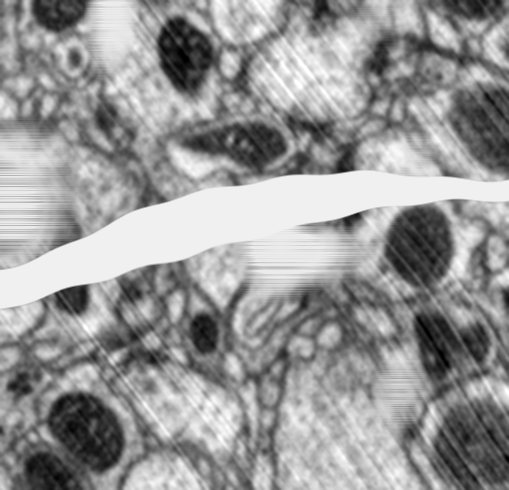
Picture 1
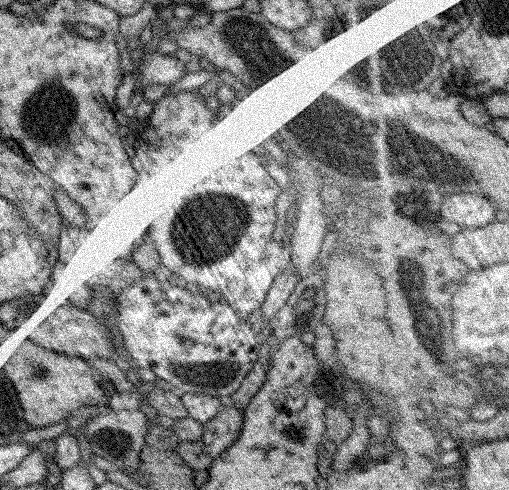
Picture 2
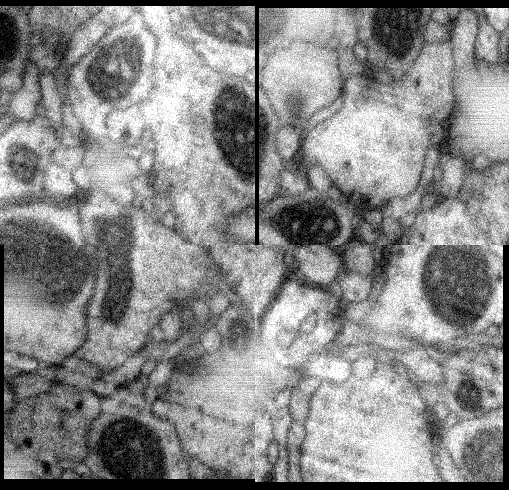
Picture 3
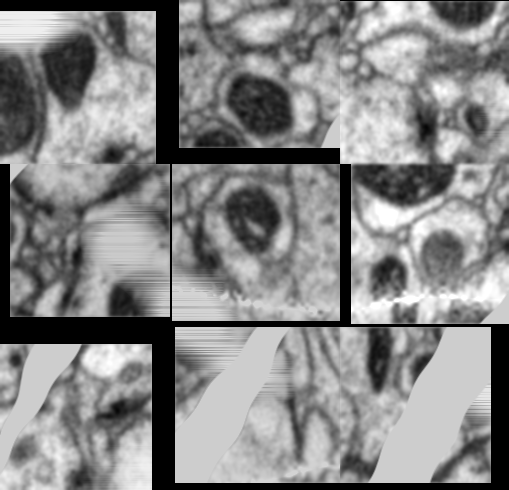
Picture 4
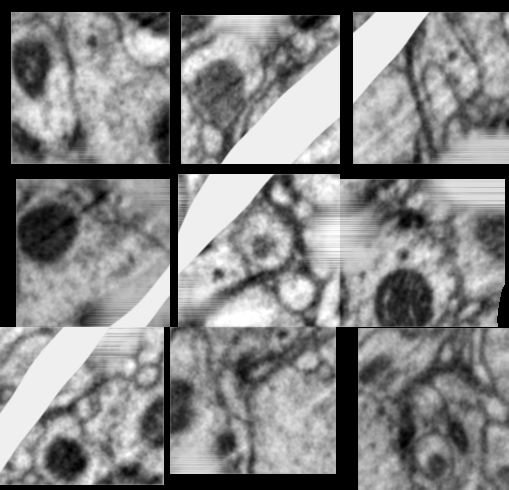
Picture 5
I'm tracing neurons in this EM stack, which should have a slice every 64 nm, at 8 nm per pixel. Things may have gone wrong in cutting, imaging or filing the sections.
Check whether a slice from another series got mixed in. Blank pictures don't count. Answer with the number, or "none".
2

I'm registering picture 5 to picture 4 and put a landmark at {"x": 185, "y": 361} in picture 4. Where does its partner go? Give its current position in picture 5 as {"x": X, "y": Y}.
{"x": 303, "y": 26}

